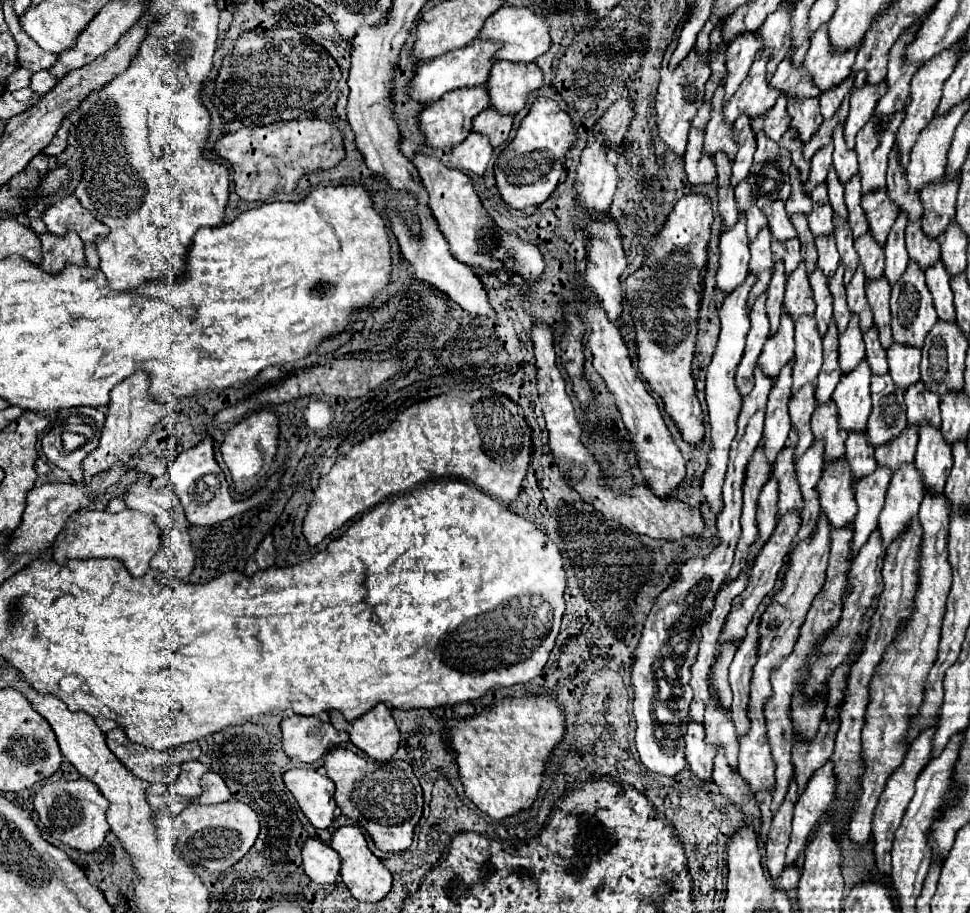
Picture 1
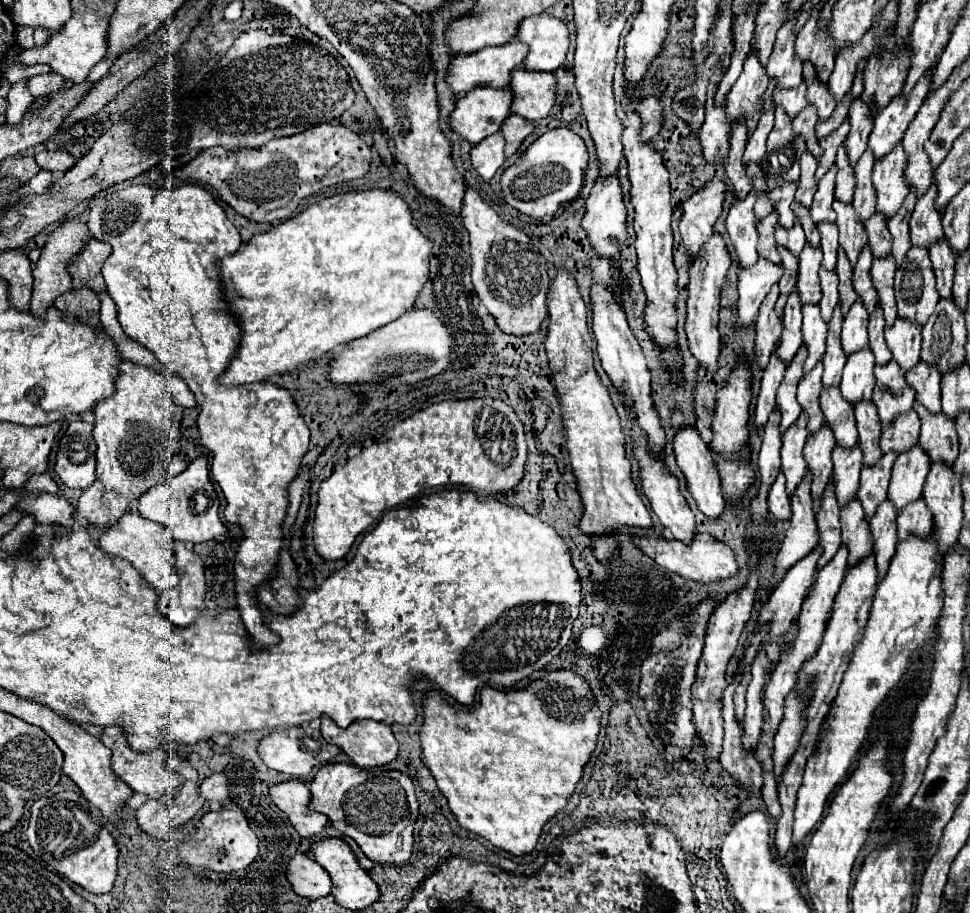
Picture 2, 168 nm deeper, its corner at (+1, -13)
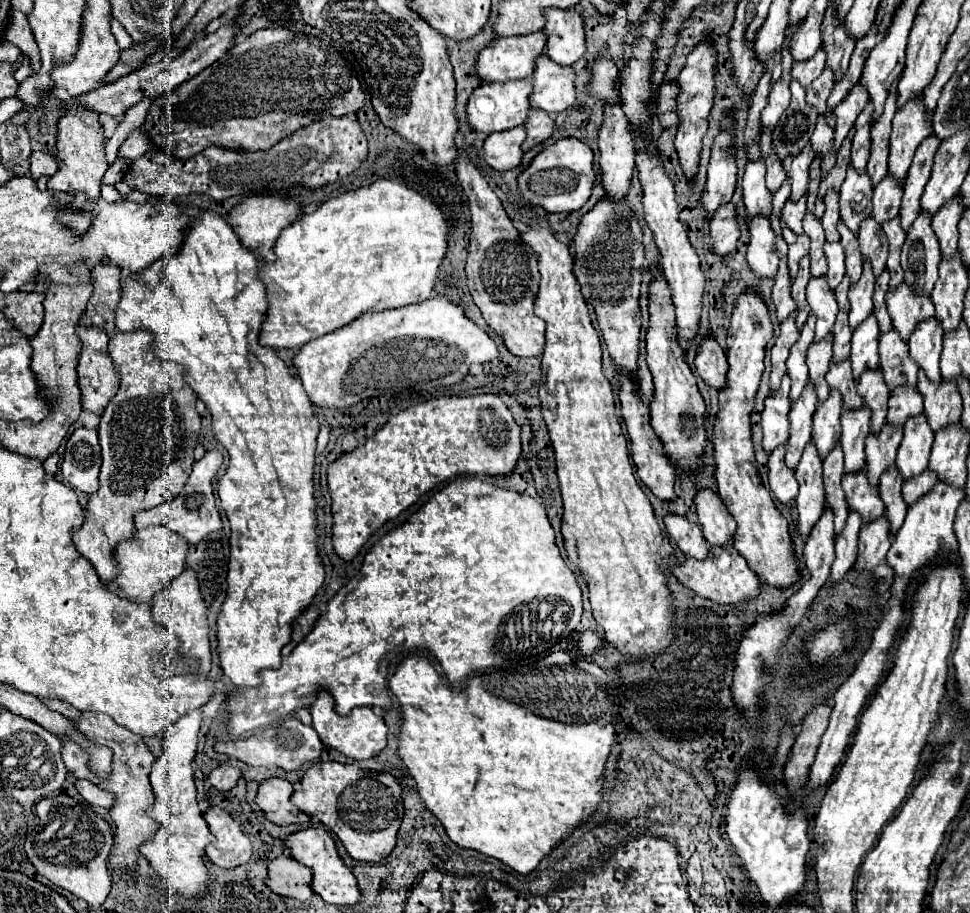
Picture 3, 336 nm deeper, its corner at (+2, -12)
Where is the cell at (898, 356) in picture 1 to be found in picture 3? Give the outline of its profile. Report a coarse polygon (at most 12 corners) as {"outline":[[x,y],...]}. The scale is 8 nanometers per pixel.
{"outline":[[905,281],[885,299],[905,341],[917,321],[935,313],[931,297]]}

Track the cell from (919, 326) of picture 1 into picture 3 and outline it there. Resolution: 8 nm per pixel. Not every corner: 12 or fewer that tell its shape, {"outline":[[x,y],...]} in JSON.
{"outline":[[919,213],[901,253],[905,281],[931,293],[941,249],[933,215]]}

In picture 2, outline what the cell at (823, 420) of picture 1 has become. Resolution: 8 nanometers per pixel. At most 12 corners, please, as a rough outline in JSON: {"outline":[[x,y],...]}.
{"outline":[[822,390],[824,424],[840,448],[854,448],[854,410],[840,390]]}

